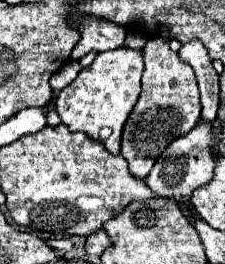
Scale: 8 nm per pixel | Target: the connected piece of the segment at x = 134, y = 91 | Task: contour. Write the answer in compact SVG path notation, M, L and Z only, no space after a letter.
M121 47L107 53L99 53L95 61L89 67L81 69L77 79L57 95L55 111L69 127L69 131L81 131L87 137L103 143L109 153L119 155L121 129L141 93L141 73L143 59L141 51L137 49Z

